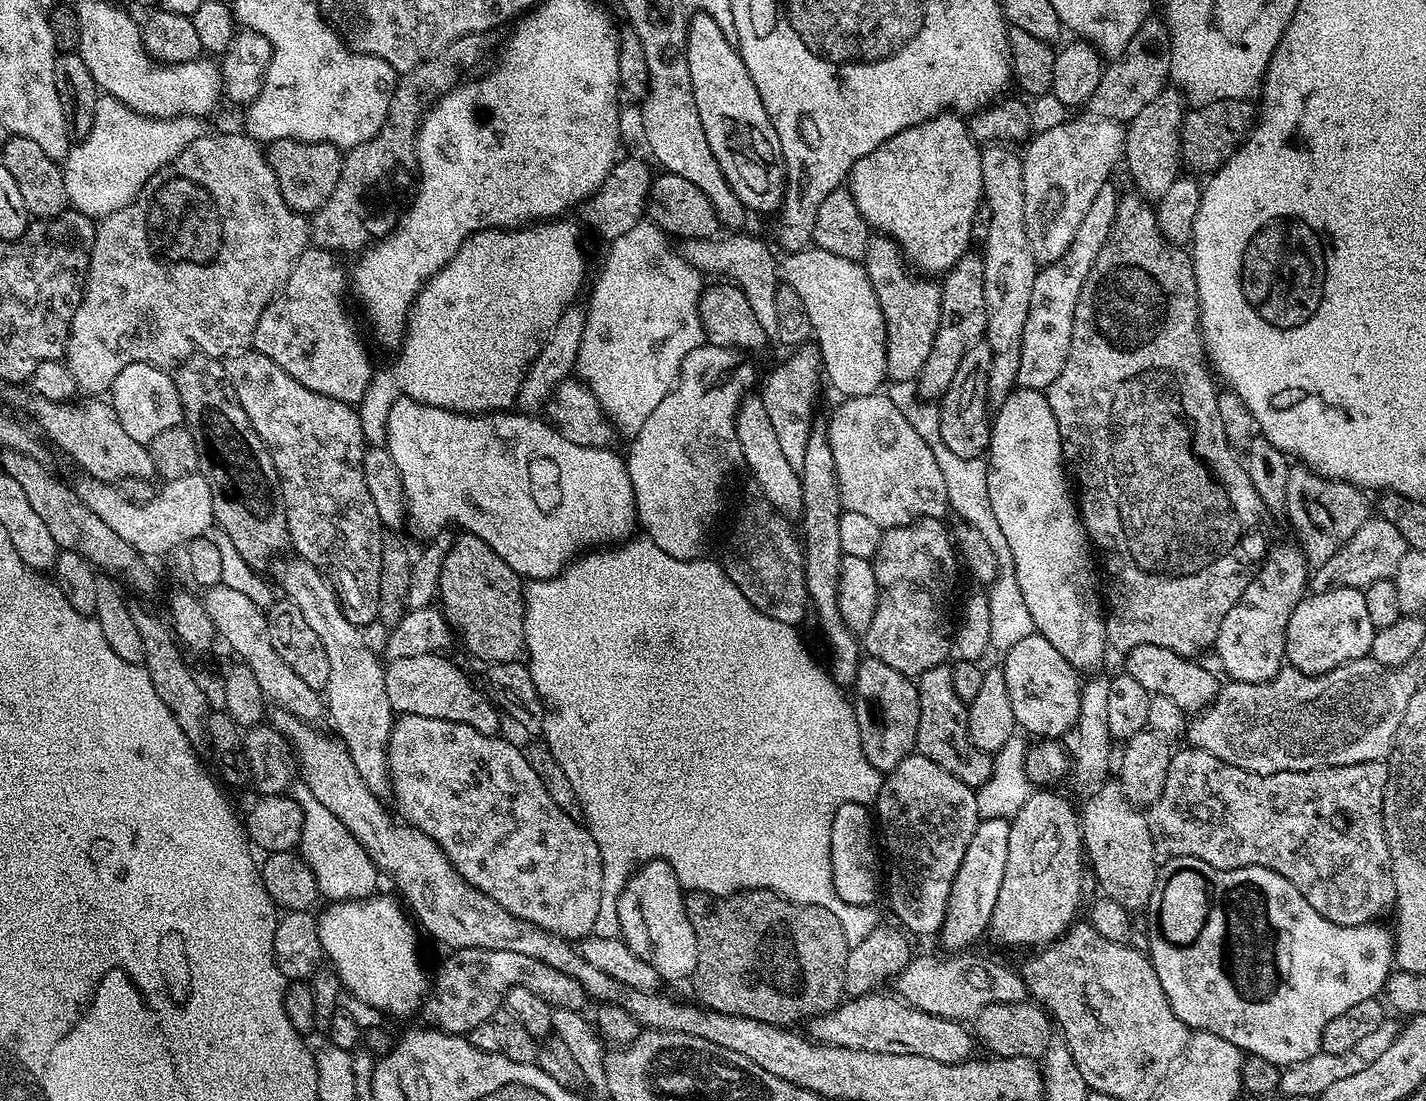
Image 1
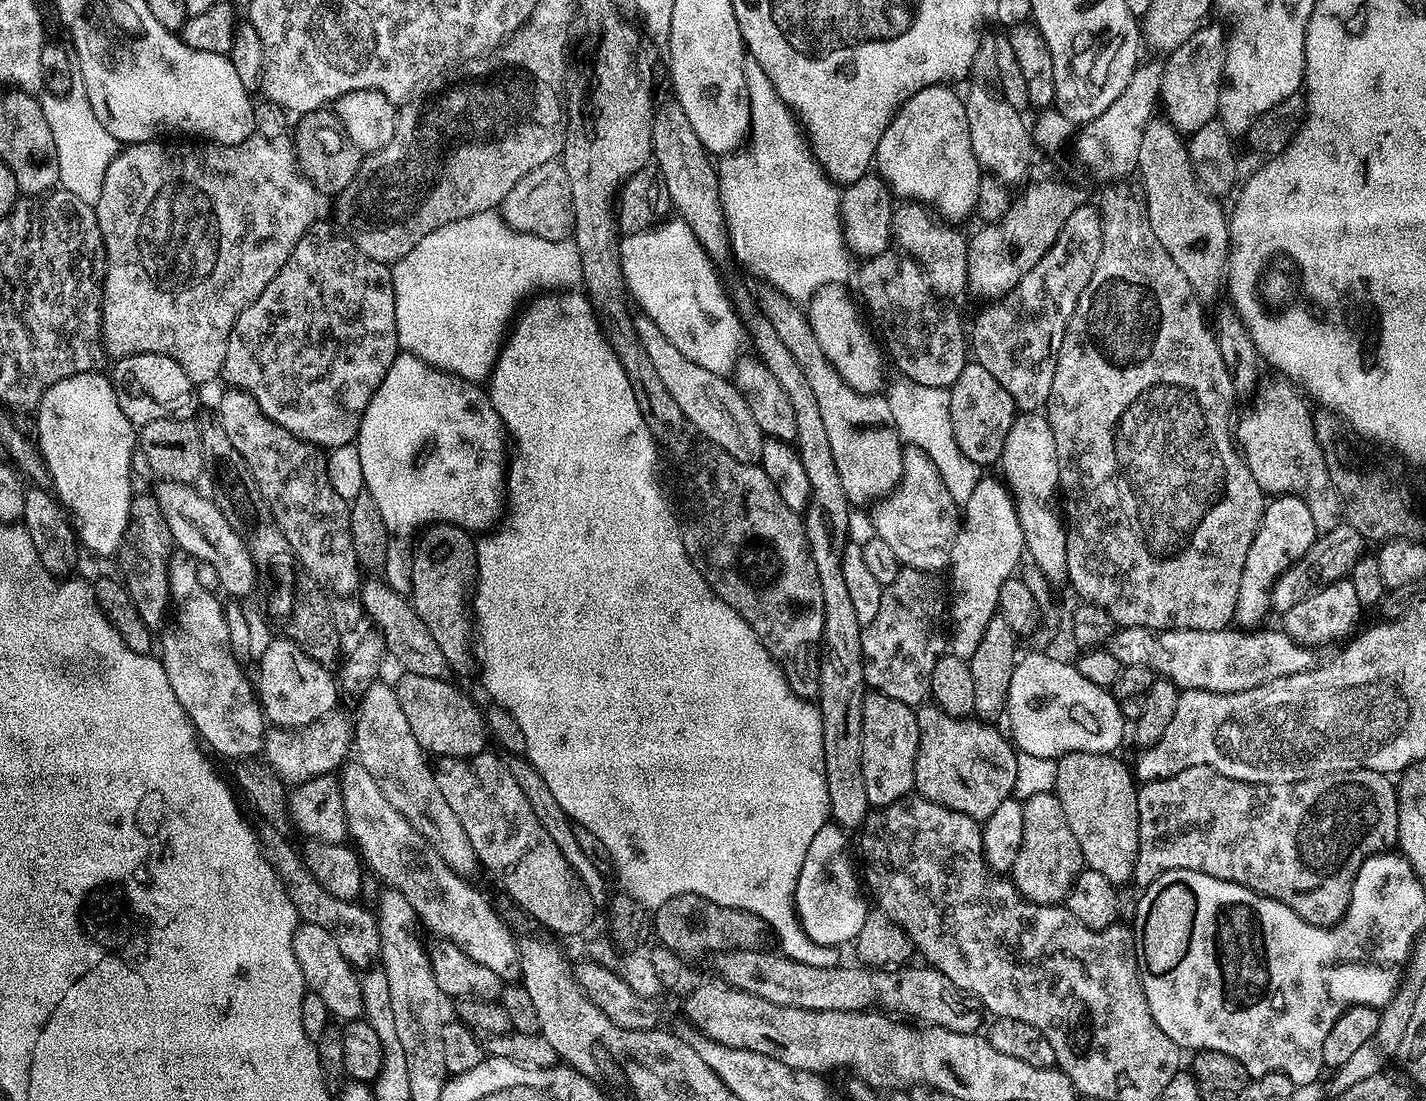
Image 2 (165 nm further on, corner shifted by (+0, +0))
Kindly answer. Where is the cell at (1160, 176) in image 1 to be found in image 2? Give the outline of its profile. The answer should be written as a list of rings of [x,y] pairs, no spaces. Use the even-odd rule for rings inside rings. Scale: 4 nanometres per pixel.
[[[1214,24],[1202,26],[1182,46],[1167,53],[1160,83],[1163,115],[1177,132],[1191,134],[1217,119],[1222,73],[1225,71],[1226,34]]]

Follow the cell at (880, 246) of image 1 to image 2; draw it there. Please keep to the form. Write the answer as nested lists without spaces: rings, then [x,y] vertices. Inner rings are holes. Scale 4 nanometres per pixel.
[[[904,202],[899,205],[898,212],[892,217],[892,236],[895,243],[896,240],[900,243],[899,251],[911,256],[924,269],[937,297],[965,295],[968,287],[968,242],[965,233],[955,232],[952,229],[955,227],[937,222],[933,213],[922,204]]]

